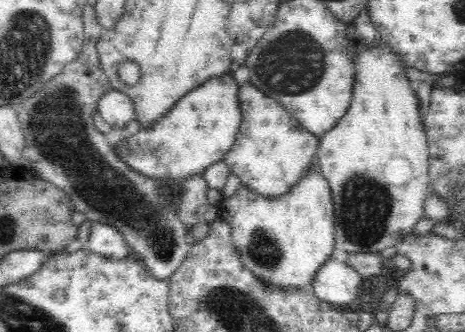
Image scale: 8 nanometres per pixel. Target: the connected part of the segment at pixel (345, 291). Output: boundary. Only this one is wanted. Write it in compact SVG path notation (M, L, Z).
M332 256L323 263L310 283L317 299L331 305L349 305L361 289L363 277L347 261L339 262Z

